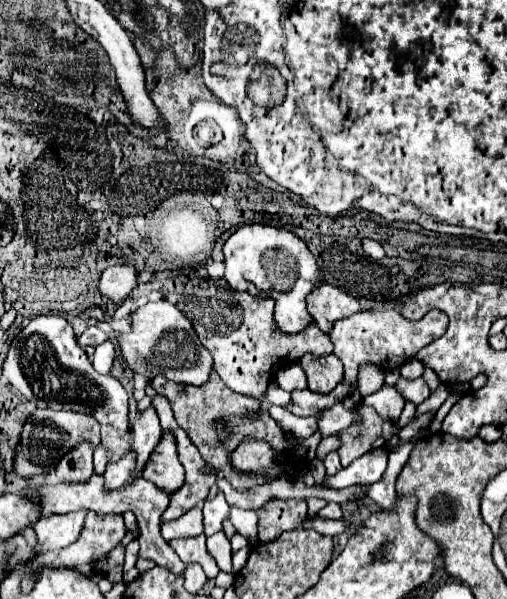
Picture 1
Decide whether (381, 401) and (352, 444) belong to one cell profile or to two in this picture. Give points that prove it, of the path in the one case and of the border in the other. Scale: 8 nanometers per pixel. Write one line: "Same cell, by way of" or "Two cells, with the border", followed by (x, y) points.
Two cells, with the border (362, 403), (367, 406), (372, 406), (377, 411), (377, 414), (383, 420), (395, 423)

